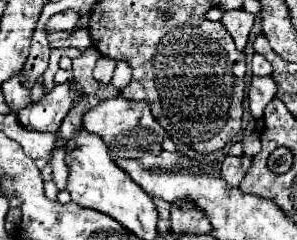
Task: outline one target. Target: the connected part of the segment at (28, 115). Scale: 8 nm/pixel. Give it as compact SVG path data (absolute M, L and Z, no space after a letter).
M71 80L65 84L57 84L49 94L45 94L39 102L29 104L19 112L19 122L25 128L37 132L57 132L63 118L75 104L75 96L83 96L83 88Z

